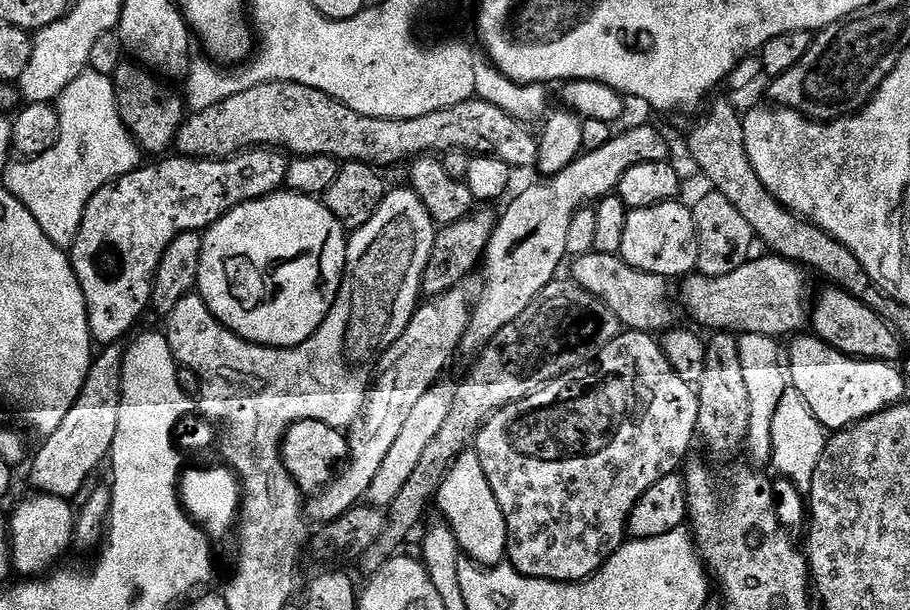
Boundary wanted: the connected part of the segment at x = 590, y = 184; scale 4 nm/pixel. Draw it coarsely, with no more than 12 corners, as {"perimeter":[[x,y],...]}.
{"perimeter":[[644,124],[507,201],[484,251],[463,351],[476,354],[566,260],[574,214],[642,162]]}

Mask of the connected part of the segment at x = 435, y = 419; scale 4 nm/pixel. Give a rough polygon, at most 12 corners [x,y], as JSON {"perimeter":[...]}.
{"perimeter":[[437,382],[414,406],[366,500],[387,510],[454,406]]}

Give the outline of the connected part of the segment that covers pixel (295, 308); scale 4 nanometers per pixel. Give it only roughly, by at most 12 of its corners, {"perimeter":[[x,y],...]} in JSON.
{"perimeter":[[281,190],[202,242],[198,294],[251,344],[306,342],[346,230]]}

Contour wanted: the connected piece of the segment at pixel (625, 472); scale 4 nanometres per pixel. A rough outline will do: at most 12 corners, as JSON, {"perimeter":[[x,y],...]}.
{"perimeter":[[655,335],[499,408],[474,450],[507,563],[575,584],[689,459]]}

